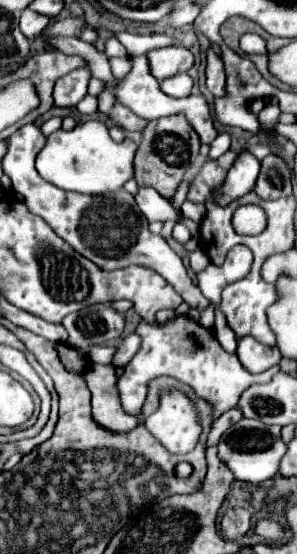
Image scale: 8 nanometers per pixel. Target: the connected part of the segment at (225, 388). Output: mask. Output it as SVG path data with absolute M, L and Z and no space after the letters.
M175 317L173 321L165 325L149 325L147 321L141 321L137 327L137 335L143 337L143 345L139 353L127 363L123 375L119 377L117 389L121 395L121 403L127 413L139 417L141 405L147 395L147 383L159 375L171 375L195 389L199 397L209 401L215 409L215 415L221 415L223 411L237 407L241 393L251 387L253 383L265 383L271 381L275 373L281 371L279 365L269 367L263 373L249 373L237 359L235 353L223 351L223 347L217 343L215 335L195 323L189 317Z

